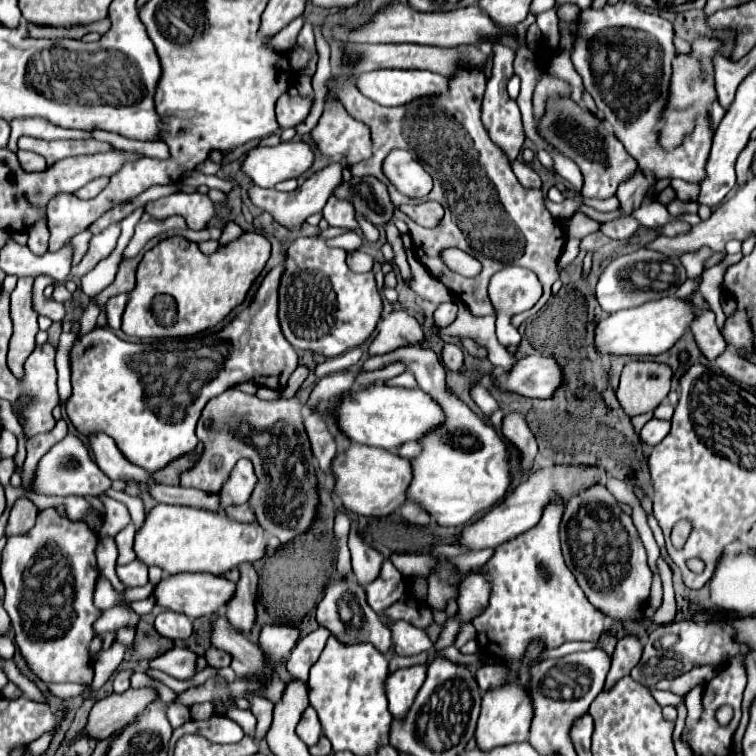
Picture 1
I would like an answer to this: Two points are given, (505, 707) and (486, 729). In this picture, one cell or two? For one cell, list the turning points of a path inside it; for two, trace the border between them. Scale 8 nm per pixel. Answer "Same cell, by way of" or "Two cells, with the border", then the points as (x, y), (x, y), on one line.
Same cell, by way of (494, 712)

